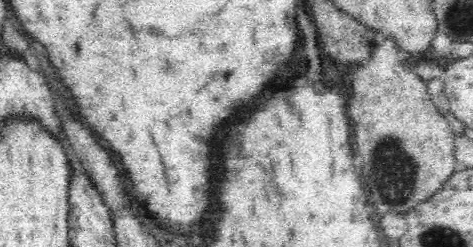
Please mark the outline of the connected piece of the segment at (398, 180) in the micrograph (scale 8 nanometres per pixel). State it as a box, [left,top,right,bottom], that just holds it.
[351,38,456,218]

